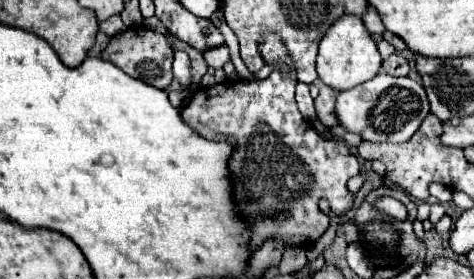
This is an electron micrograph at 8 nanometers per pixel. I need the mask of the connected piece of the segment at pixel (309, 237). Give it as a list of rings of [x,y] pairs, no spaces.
[[[266,35],[260,41],[260,54],[266,63],[282,61],[292,73],[284,75],[280,71],[272,71],[262,81],[228,81],[216,85],[212,91],[198,89],[188,105],[182,107],[182,119],[188,127],[198,131],[198,135],[210,141],[226,141],[232,145],[232,155],[228,161],[230,181],[232,181],[232,199],[234,207],[240,213],[242,221],[250,231],[250,253],[254,253],[268,239],[282,239],[284,245],[290,247],[308,247],[316,243],[322,233],[328,229],[332,217],[342,217],[352,209],[354,195],[348,191],[346,183],[350,177],[360,173],[358,157],[338,139],[322,139],[312,127],[306,125],[302,115],[298,113],[294,101],[294,63],[288,59],[288,51],[278,35]]]

